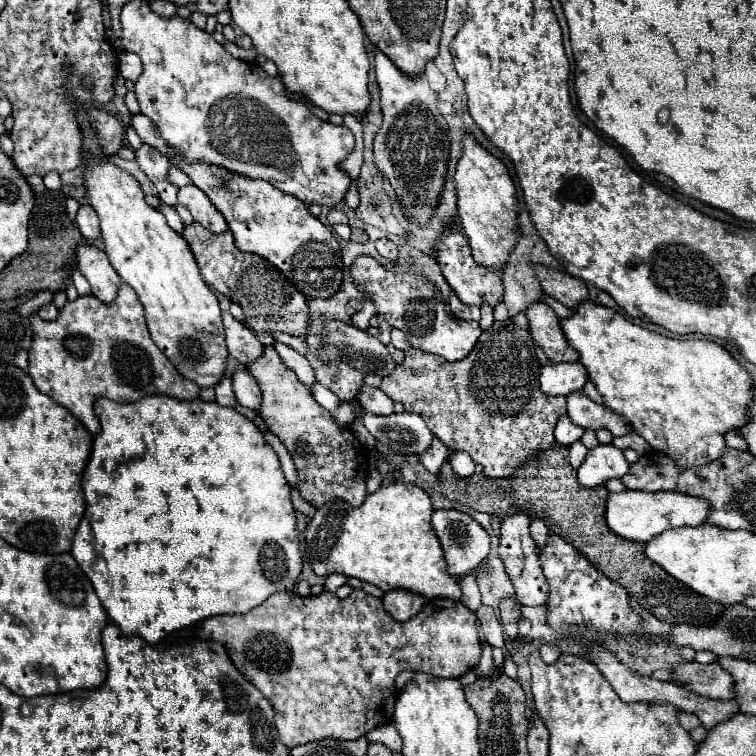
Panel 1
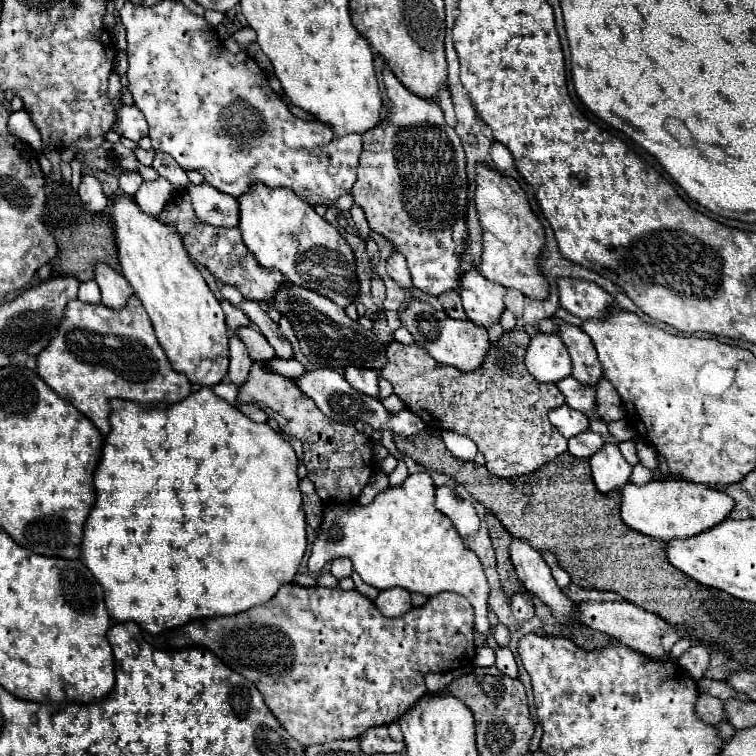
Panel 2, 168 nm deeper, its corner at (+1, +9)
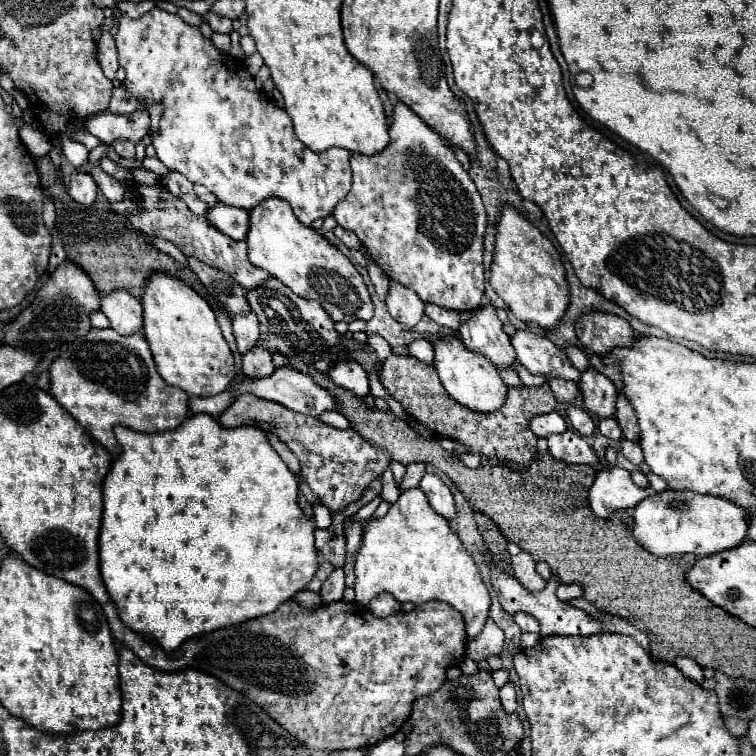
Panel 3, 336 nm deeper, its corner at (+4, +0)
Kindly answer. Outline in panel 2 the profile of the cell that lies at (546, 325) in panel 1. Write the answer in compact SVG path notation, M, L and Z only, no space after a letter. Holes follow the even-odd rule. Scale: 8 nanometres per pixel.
M553 316L551 320L559 326L557 336L563 340L563 344L571 354L573 378L583 384L597 384L597 380L601 378L601 366L591 338L581 328L571 326L561 318Z

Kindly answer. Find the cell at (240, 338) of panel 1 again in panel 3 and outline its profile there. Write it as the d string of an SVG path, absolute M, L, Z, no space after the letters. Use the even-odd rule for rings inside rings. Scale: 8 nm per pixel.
M252 347L244 357L242 357L242 371L246 377L258 379L258 377L270 377L274 373L272 365L272 353L264 347Z

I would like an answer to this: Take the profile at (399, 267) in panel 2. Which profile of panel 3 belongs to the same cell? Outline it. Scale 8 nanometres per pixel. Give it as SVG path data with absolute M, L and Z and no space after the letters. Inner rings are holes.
M396 281L390 283L390 291L386 295L386 307L388 313L406 329L412 329L424 315L424 303L420 301L420 297L412 289Z

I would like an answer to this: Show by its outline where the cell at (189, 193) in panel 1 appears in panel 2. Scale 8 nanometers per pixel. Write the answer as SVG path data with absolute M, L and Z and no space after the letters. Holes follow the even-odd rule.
M189 184L187 192L191 196L195 214L201 222L211 226L237 226L239 224L239 204L233 196L217 192L209 184Z

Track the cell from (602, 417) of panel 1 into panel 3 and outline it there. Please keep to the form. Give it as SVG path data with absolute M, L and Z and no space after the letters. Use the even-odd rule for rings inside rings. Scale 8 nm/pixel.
M552 377L552 379L548 379L548 385L560 403L570 403L578 393L578 385L574 381Z

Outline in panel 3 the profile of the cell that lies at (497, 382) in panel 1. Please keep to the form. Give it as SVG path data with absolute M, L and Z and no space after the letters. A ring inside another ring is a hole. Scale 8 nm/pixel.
M390 355L382 367L382 385L392 393L392 397L422 425L436 431L440 437L456 439L470 447L472 453L482 453L486 457L496 457L500 463L502 459L510 459L518 463L520 469L526 469L536 453L538 437L530 433L530 419L542 413L550 413L556 409L556 399L544 383L542 387L508 387L506 405L490 415L472 413L458 405L452 397L446 395L442 383L438 381L438 373L434 373L432 365L424 365L416 357L400 357Z

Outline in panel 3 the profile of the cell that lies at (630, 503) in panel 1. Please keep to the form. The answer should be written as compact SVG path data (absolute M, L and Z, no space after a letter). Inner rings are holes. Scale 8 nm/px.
M666 489L662 493L652 493L640 501L634 509L634 537L650 553L658 557L692 553L696 557L708 557L726 549L734 549L748 539L748 513L724 497L714 495L682 495L678 491Z

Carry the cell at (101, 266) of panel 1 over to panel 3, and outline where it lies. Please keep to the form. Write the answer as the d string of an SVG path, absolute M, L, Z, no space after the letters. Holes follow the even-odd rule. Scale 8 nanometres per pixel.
M114 291L102 297L102 313L110 319L110 325L120 335L132 335L142 331L142 301L128 291Z

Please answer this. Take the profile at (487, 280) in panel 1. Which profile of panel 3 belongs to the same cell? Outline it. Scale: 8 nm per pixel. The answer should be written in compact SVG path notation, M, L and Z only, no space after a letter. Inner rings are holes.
M492 305L478 307L474 317L460 325L460 341L466 349L486 355L498 369L508 369L516 363L510 337L502 331L502 321L496 317L496 309Z

